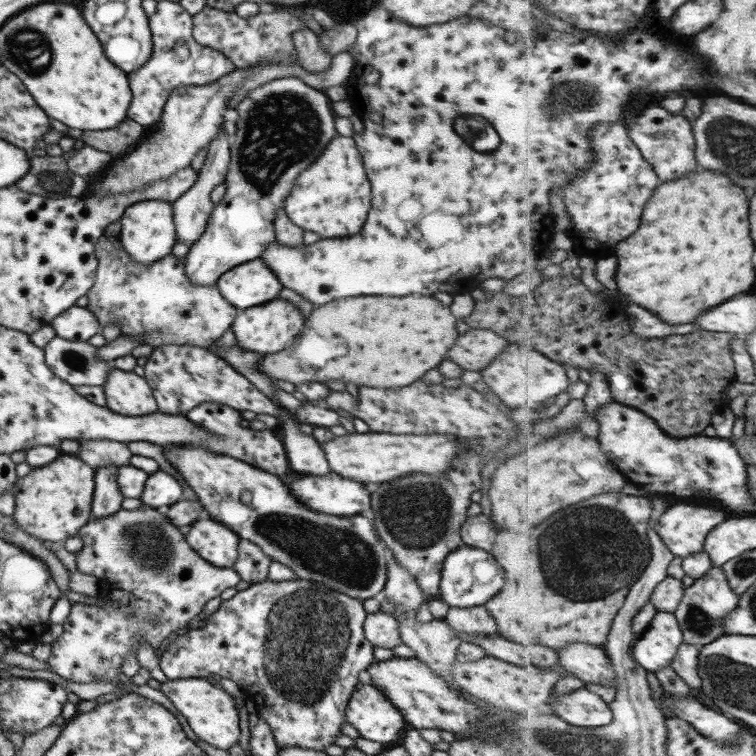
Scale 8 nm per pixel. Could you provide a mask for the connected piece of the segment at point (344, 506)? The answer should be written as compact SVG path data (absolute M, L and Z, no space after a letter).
M337 474L327 476L305 476L295 482L287 482L290 493L305 507L313 512L331 514L333 516L351 516L361 512L369 512L369 491L364 487L365 483L343 480Z

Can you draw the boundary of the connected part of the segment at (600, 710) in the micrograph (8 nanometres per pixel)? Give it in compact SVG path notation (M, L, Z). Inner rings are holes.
M585 687L565 696L557 696L553 700L553 708L561 719L581 728L598 728L614 722L614 711L610 704Z

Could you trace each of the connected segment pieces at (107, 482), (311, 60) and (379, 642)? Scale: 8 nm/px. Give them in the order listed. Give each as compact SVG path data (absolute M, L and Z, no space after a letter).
M105 466L95 469L95 484L90 506L93 518L105 518L121 509L124 497L116 483L116 466Z
M303 27L290 34L299 66L313 74L323 73L329 66L331 55L318 43L317 34Z
M389 613L366 614L362 625L365 640L372 647L392 649L401 643L397 621Z

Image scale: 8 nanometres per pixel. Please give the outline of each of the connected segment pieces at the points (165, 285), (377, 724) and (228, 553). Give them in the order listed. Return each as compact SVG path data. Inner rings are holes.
M101 236L95 242L94 255L97 259L94 281L86 292L86 309L95 315L100 330L106 324L118 324L122 336L142 336L142 344L149 348L165 344L190 344L208 349L210 344L230 328L238 311L217 290L215 284L194 285L184 273L184 260L167 254L149 266L136 263L119 244L117 236Z
M371 684L355 685L344 714L345 723L355 728L359 737L382 745L408 727L399 710Z
M208 516L184 529L187 544L203 560L219 568L232 568L238 553L238 536Z

